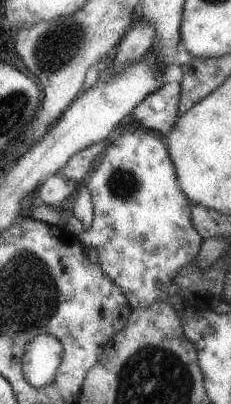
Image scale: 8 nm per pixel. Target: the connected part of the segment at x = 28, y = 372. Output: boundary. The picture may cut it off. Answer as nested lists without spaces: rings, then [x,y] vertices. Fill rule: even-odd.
[[[37,335],[23,349],[21,364],[24,379],[37,388],[49,384],[55,378],[62,353],[63,345],[57,337]]]

